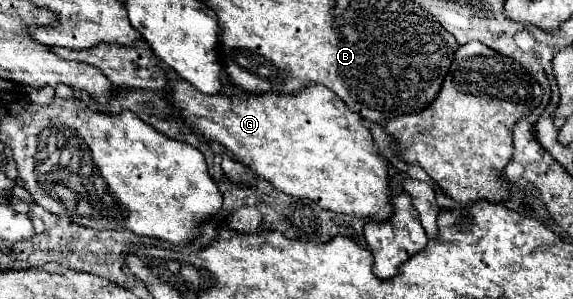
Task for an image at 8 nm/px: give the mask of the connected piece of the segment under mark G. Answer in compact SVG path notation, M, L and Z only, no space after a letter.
M169 74L169 78L173 86L171 102L185 118L185 122L195 132L203 134L207 140L217 140L223 146L227 146L241 164L249 166L261 178L269 180L277 190L291 196L309 198L317 202L321 208L339 214L371 218L375 222L387 222L393 216L389 192L389 160L375 148L373 136L369 128L363 124L363 120L355 112L351 112L345 106L345 102L337 98L337 94L333 94L329 88L309 84L293 96L255 96L241 94L233 88L229 96L225 92L207 96L173 74Z

